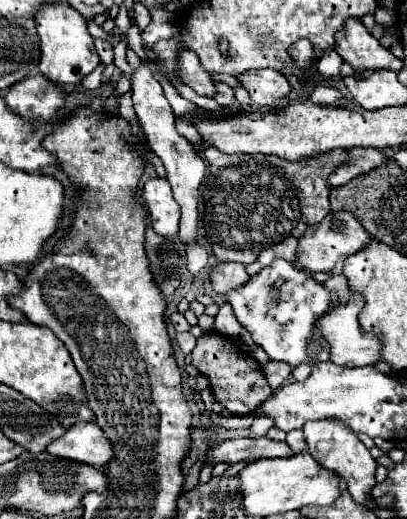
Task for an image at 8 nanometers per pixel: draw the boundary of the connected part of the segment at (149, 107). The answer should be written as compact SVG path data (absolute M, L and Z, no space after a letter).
M142 62L142 66L132 74L132 100L134 100L134 108L136 108L136 116L146 132L148 138L148 146L150 150L164 162L166 168L166 178L174 190L174 198L182 208L182 218L180 218L180 230L178 230L178 238L182 244L190 246L198 242L198 221L199 221L199 189L200 182L204 178L206 166L204 160L194 152L192 144L180 136L174 128L174 114L172 108L168 104L168 100L164 98L162 86L158 80L154 80L152 72L148 70L148 64Z

